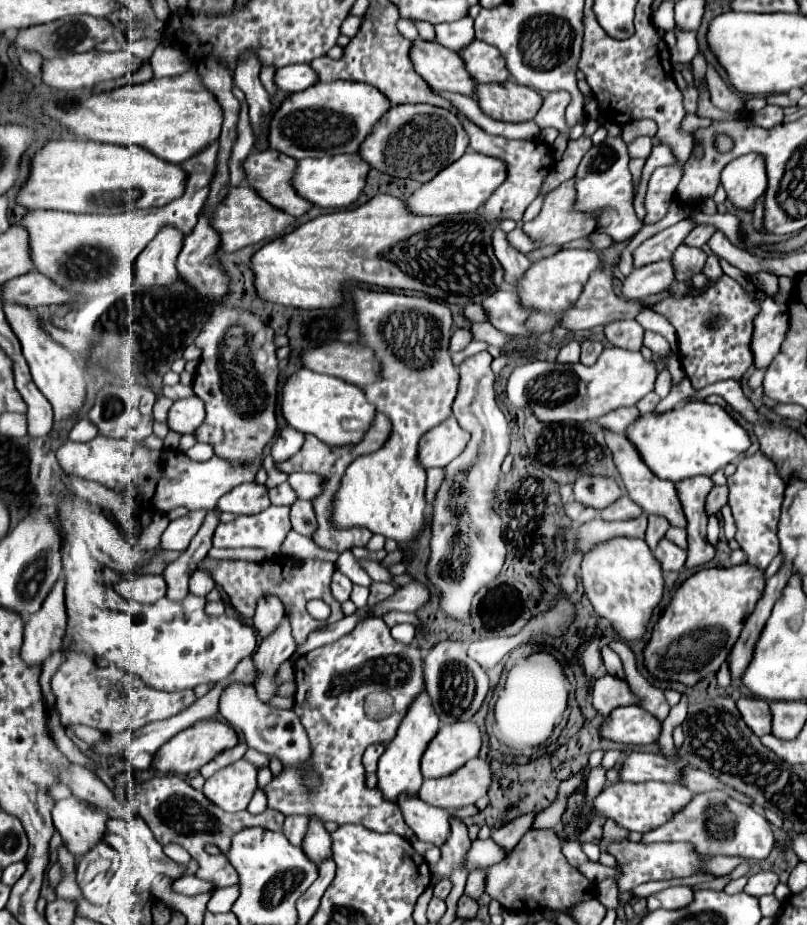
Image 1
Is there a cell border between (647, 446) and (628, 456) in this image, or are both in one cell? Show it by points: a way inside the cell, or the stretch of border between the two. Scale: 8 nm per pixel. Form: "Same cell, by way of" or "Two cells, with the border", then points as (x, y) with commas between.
Two cells, with the border (625, 432), (628, 441), (636, 447), (642, 461), (646, 463), (650, 471), (653, 471), (654, 475), (657, 475), (660, 479), (671, 481), (674, 484)

